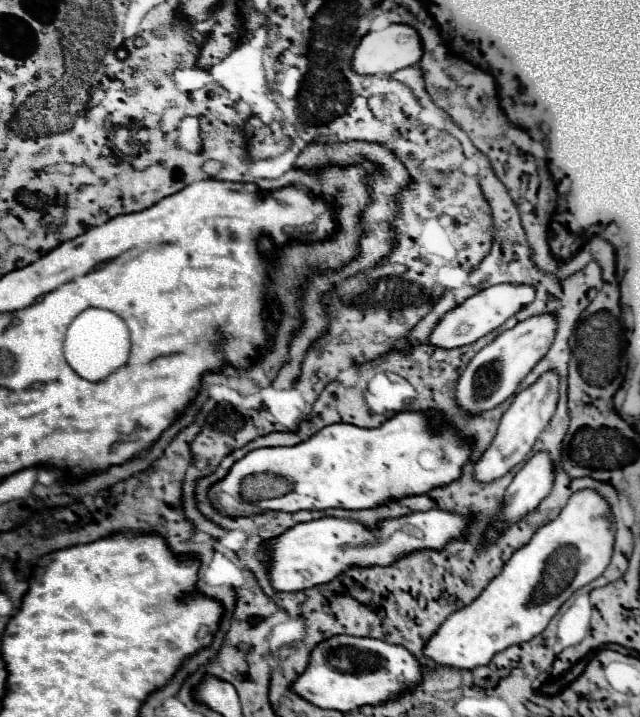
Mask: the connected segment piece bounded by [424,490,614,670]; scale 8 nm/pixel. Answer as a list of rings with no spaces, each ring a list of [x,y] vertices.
[[[580,490],[570,496],[568,504],[562,508],[562,512],[548,524],[540,526],[528,544],[518,548],[510,560],[504,564],[502,572],[490,580],[490,584],[482,590],[482,594],[466,604],[464,608],[452,612],[440,628],[428,638],[424,646],[424,656],[432,658],[440,666],[450,666],[458,670],[474,670],[478,666],[490,664],[492,656],[500,650],[506,650],[508,646],[532,640],[554,618],[554,614],[560,610],[560,606],[582,586],[598,578],[606,566],[610,564],[614,548],[614,522],[608,502],[596,494],[594,490]]]

